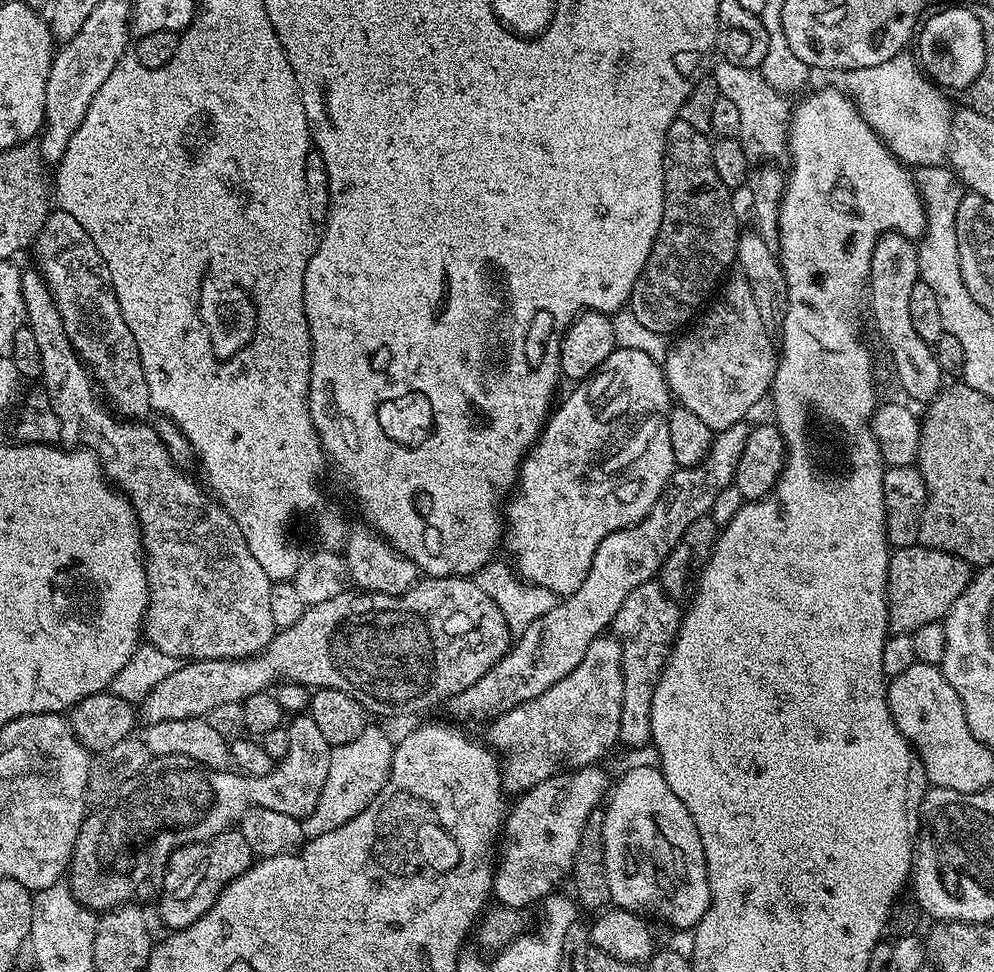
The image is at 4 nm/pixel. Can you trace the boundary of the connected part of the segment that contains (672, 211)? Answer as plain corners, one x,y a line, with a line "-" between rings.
677,118
668,131
664,157
664,217
650,250
650,258
646,258
646,266
636,279
630,297
630,311
642,326
665,334
672,334
675,328
683,329
687,320
691,321
701,311
700,303
707,298
708,291
721,283
720,275
728,267
733,267
742,228
736,225
736,216
732,213
732,196
722,178
718,178
718,170
714,170
712,140
705,133
694,130
690,122

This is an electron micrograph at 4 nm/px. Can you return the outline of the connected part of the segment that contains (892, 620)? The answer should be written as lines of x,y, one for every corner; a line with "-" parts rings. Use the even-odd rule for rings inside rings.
919,542
897,548
888,558
888,626
893,633
913,634
922,626
943,621
944,615
966,590
973,569
962,558

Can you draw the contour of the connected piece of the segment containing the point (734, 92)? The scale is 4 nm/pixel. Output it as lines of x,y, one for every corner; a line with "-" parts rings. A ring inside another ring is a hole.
721,59
714,69
714,75
720,95
730,98
741,115
739,140
744,145
749,161
776,162
778,158
787,155
787,139
776,128
768,128
768,119
772,116
772,108
776,108
782,100
781,93
777,92
764,80
761,71
755,68
736,66
728,60

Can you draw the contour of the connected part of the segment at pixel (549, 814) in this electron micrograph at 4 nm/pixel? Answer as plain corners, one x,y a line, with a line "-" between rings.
588,765
579,769
568,769
558,775
551,776
538,786
523,793
514,808
509,809
502,829
502,848
504,857
499,857
494,868
492,891
501,905
513,910
524,908
527,904
537,904
553,895
560,884
560,879
567,877
572,871
572,863
578,854
578,842
582,842
582,826
586,826
586,818
601,805
610,788
610,780
597,765

